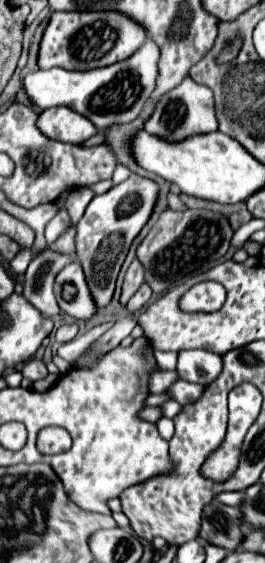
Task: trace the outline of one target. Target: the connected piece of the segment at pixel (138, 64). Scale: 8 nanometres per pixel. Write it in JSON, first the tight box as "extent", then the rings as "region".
{"extent":[24,38,160,130],"region":[[[146,38],[142,48],[138,48],[134,56],[118,64],[110,64],[106,68],[86,70],[86,72],[74,72],[64,68],[38,70],[24,78],[24,88],[34,106],[40,108],[68,106],[72,110],[78,110],[82,116],[86,116],[98,130],[106,130],[114,124],[128,124],[140,116],[142,106],[156,88],[158,56],[160,56],[158,46],[154,44],[154,40]]]}

